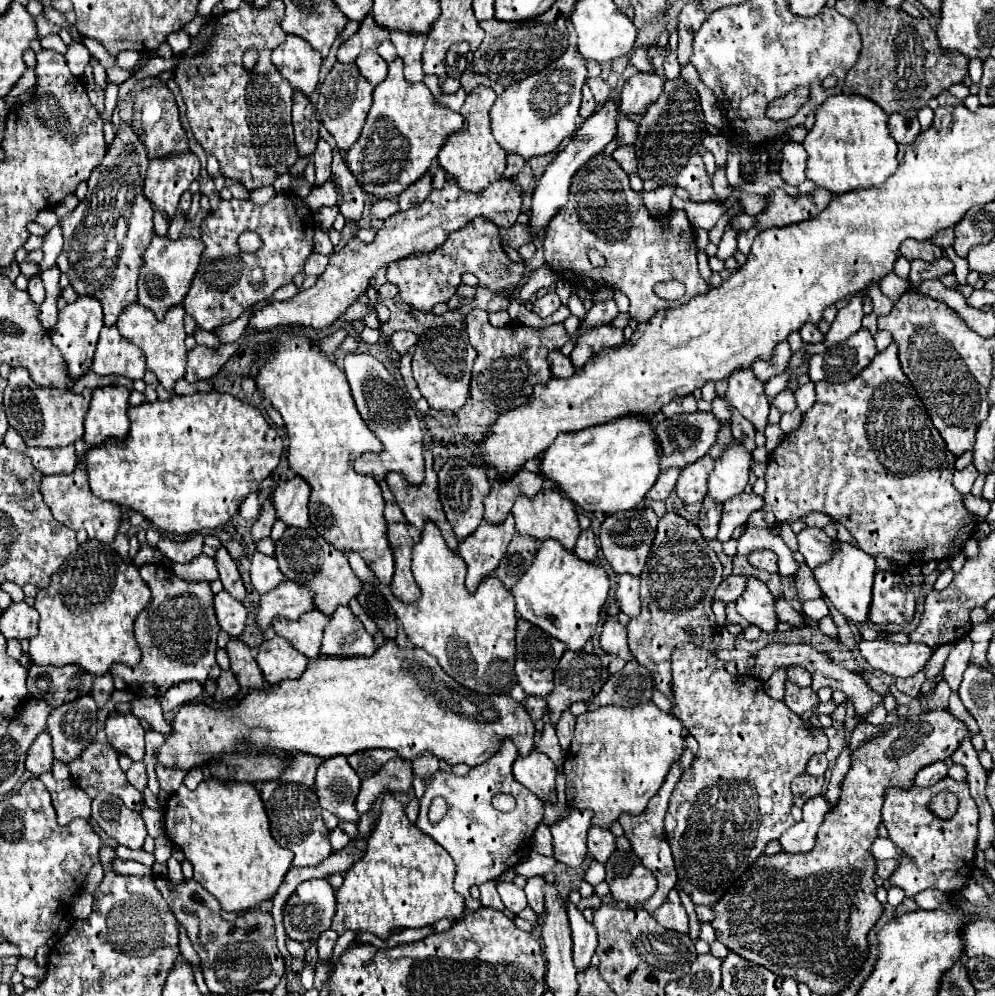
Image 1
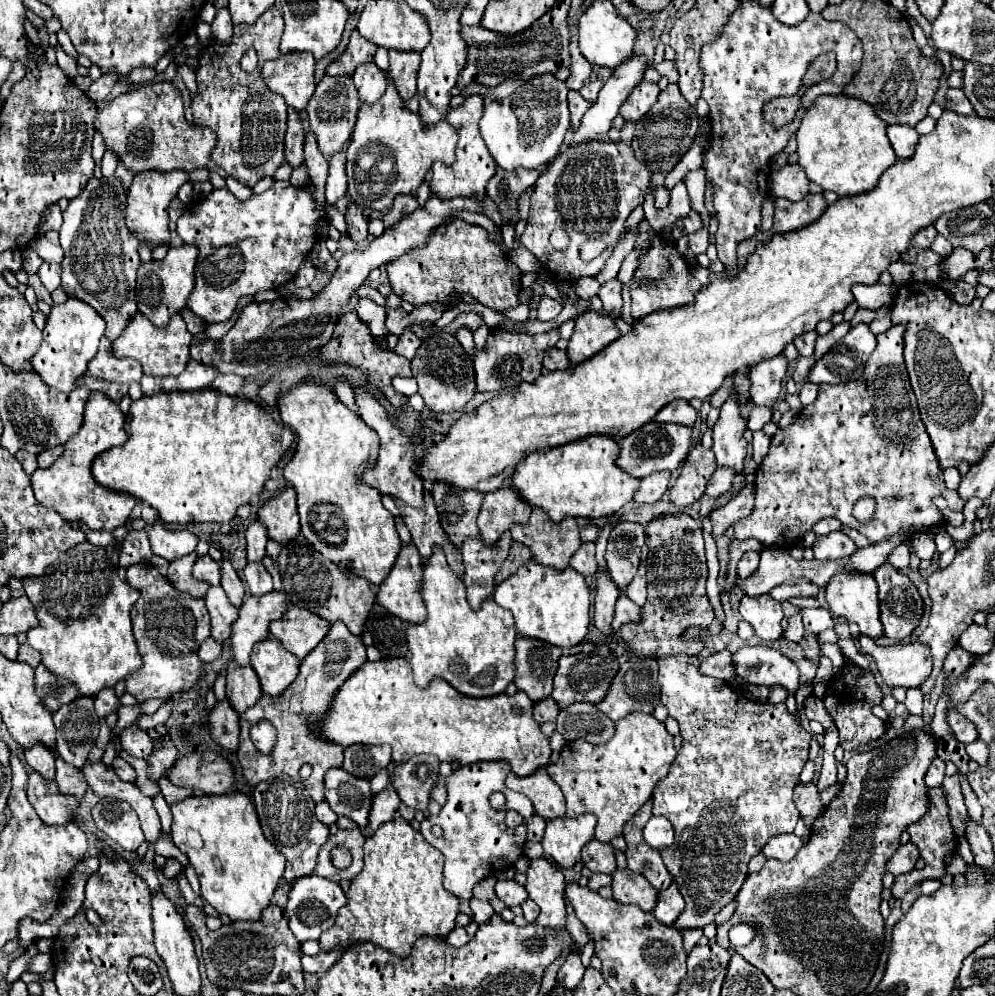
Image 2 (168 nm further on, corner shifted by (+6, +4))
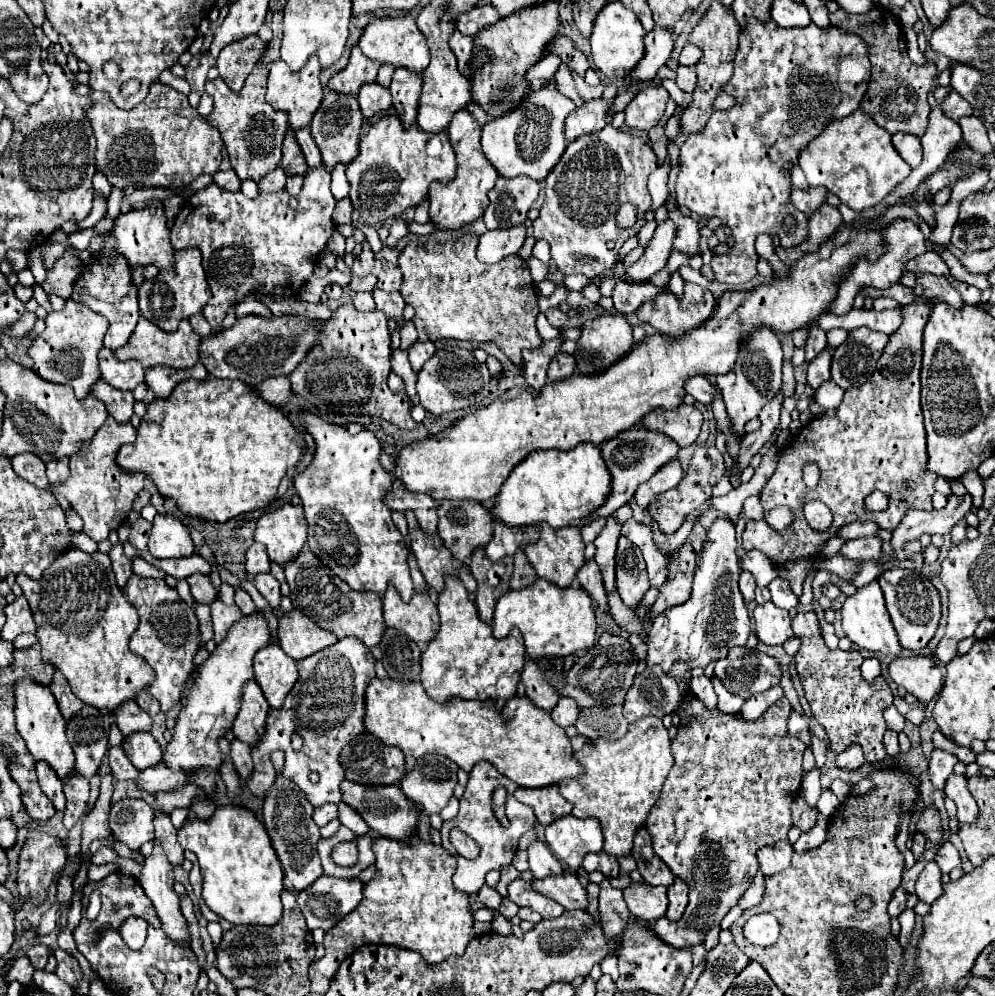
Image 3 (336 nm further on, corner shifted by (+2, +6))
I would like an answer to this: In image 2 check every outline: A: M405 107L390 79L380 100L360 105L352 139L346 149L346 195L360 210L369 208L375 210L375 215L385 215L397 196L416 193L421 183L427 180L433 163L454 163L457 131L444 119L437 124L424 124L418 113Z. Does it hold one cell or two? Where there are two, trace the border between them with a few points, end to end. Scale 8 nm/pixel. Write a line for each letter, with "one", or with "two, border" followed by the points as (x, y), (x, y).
A: one

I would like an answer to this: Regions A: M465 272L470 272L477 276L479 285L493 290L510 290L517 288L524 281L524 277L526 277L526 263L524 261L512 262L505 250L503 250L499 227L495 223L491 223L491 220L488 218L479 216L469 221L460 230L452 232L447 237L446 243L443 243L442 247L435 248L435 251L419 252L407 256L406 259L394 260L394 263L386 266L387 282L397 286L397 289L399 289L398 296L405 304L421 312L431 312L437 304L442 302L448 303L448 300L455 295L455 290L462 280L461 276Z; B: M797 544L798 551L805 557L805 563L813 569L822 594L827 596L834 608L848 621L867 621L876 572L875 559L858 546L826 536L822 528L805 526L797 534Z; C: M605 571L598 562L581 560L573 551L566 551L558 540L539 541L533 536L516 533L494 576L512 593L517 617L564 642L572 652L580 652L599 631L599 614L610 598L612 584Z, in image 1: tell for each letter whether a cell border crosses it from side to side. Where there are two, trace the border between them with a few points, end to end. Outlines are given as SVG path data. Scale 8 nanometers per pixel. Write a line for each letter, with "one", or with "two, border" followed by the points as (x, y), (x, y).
A: one
B: two, border (835, 540), (831, 547), (830, 558), (813, 569)
C: two, border (540, 541), (530, 565), (512, 586), (511, 590)

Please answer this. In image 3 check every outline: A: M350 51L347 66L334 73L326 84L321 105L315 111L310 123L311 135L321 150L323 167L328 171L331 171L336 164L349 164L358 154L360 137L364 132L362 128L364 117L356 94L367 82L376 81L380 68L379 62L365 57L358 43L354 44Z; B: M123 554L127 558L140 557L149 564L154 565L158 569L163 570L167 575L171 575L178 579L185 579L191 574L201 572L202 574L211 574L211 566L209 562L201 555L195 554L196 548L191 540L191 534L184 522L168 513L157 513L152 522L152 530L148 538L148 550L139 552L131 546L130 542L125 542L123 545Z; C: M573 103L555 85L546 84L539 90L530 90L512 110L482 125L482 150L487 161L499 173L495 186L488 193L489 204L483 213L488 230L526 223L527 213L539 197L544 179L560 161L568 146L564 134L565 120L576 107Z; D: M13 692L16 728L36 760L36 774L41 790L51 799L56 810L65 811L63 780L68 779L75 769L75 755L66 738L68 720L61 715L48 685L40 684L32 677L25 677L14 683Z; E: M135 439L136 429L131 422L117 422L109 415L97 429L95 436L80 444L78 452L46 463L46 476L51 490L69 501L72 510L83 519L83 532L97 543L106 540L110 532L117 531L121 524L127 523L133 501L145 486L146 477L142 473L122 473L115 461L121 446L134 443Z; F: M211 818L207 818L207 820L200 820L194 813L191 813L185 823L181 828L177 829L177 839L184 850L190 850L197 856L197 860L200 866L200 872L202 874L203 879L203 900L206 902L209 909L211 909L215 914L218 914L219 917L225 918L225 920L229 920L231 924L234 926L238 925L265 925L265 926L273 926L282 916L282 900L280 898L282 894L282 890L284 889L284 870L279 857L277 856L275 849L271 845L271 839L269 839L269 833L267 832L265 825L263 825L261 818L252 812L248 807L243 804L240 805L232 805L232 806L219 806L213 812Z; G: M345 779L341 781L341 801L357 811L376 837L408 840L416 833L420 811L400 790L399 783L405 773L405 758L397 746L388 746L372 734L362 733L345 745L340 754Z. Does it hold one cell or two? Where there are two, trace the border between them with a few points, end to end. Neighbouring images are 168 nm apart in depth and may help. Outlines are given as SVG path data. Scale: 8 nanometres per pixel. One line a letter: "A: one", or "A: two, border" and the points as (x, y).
A: two, border (325, 90), (333, 89), (355, 95)
B: two, border (148, 549), (157, 558), (183, 557), (193, 553)
C: two, border (499, 175), (513, 177), (523, 174), (542, 182)
D: two, border (36, 761), (43, 760), (62, 780)
E: two, border (70, 457), (68, 476), (62, 481), (50, 483)
F: one
G: two, border (345, 779), (369, 785), (398, 785)

